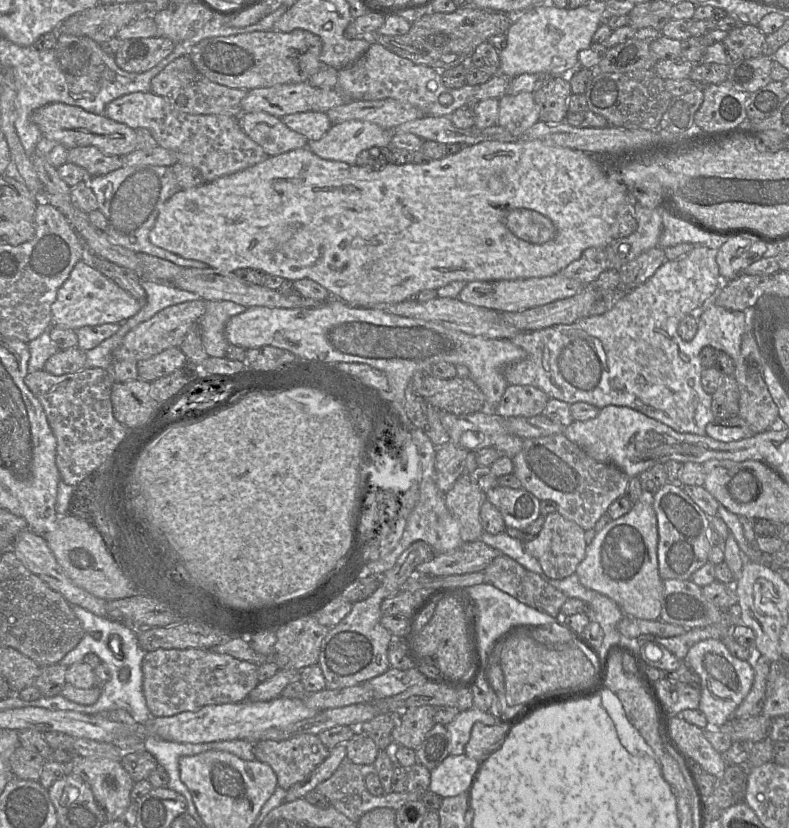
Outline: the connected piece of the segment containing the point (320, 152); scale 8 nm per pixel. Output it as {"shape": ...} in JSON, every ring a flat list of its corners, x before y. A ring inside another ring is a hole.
{"shape":[[359,120,332,125,317,141,309,141,307,148,325,160,355,164,358,155,374,146,390,147,392,131]]}

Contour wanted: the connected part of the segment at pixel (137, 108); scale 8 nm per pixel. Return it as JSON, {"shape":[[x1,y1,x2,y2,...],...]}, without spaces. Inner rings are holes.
{"shape":[[152,92,121,96,106,106,104,115,132,129,148,129,159,146,173,152,177,162,198,169,206,182,240,172,269,157,259,144,245,134,238,118,183,113]]}

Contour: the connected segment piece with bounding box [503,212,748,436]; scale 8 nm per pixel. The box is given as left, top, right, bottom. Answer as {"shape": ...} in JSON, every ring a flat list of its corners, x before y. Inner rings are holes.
{"shape":[[663,212,662,233,658,241,658,246,664,249,666,261,657,269,653,276,636,289,618,295,618,298,614,301,609,310,600,315,586,316,572,324,561,324,534,331,520,332,513,337,511,342,526,352,526,358,516,364,508,365,504,368,503,375,508,385,534,386,544,391,549,398,561,400,570,405,576,402,586,402,599,409,609,405,629,407,650,418,662,422,677,432,702,436,706,435,707,424,712,422,715,418,711,410,712,395,706,393,701,385,701,372,703,367,699,359,699,353,702,348,709,346,716,350,724,351,733,360,737,360,741,355,741,343,743,335,746,332,746,316,748,316,748,311,731,311,711,302,722,285,716,256,718,249,724,244,724,242,725,240,722,238,709,235,708,233,693,227,691,224,674,217,670,213],[688,314,697,315,698,327,694,338,690,341,685,341,678,335,677,328,681,319]]}

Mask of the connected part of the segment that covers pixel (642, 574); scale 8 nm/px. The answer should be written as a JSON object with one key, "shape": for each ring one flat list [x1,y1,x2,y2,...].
{"shape":[[646,496,629,513,612,520,587,545,584,559,576,568,580,583,612,599,624,615,644,620,660,619,663,580,658,566,657,516]]}

